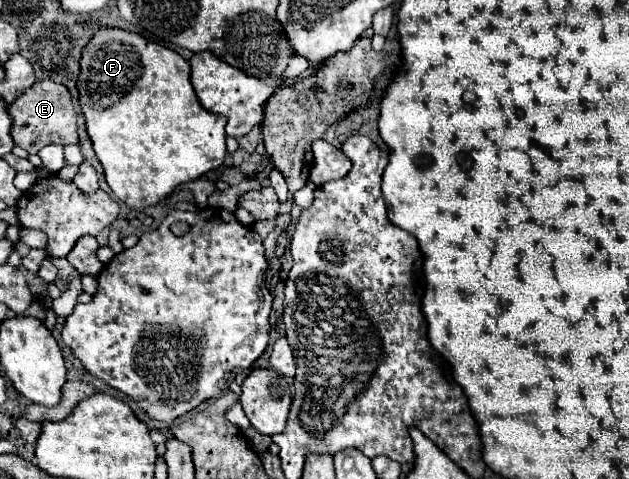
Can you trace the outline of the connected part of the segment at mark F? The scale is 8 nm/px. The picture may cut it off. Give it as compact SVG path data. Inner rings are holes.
M119 28L99 30L83 50L77 88L87 120L87 132L91 136L93 150L103 164L109 188L131 210L143 210L167 200L177 186L197 180L199 176L219 168L225 160L227 120L225 116L207 112L199 104L189 82L189 74L189 62L177 52Z

